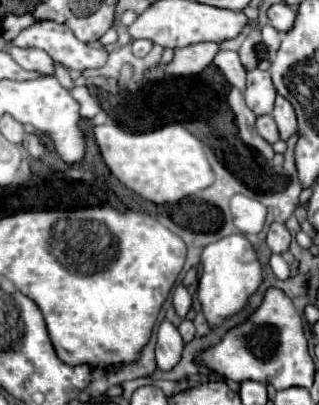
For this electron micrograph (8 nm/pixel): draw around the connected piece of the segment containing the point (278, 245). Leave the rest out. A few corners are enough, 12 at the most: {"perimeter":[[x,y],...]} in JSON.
{"perimeter":[[284,223],[268,229],[272,253],[284,253],[290,245],[290,233]]}

